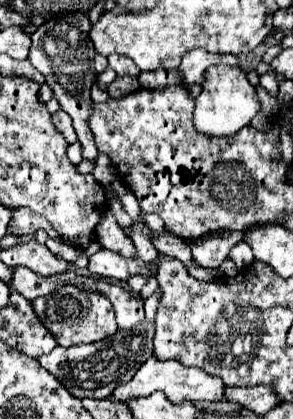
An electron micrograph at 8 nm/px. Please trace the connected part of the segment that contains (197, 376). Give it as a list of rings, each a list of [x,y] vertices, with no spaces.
[[[152,357],[150,361],[146,361],[136,377],[126,383],[126,385],[120,385],[120,389],[116,389],[114,393],[114,399],[118,401],[128,401],[132,397],[148,397],[152,395],[154,391],[162,391],[166,393],[168,399],[172,399],[174,403],[180,403],[184,399],[190,399],[190,401],[224,401],[224,393],[226,393],[226,385],[220,377],[216,375],[210,375],[206,371],[202,371],[200,367],[186,367],[182,365],[180,361],[176,359],[170,359],[170,361],[158,361],[156,357]]]

